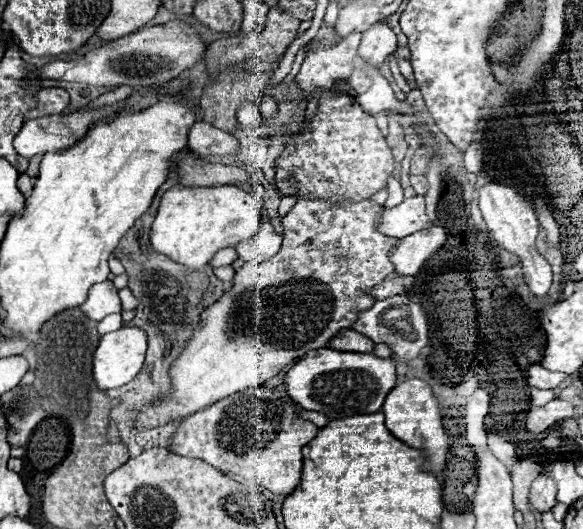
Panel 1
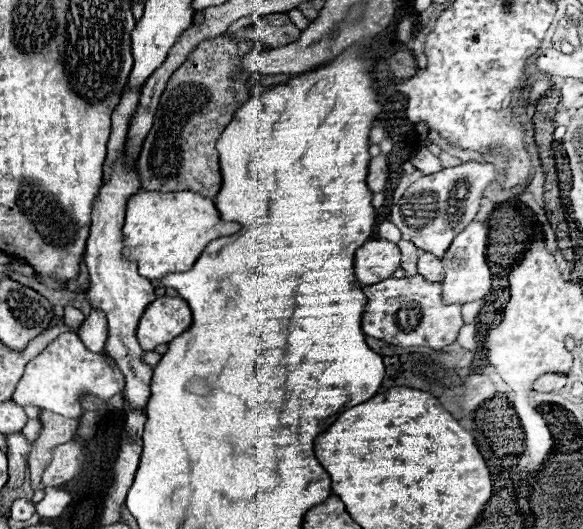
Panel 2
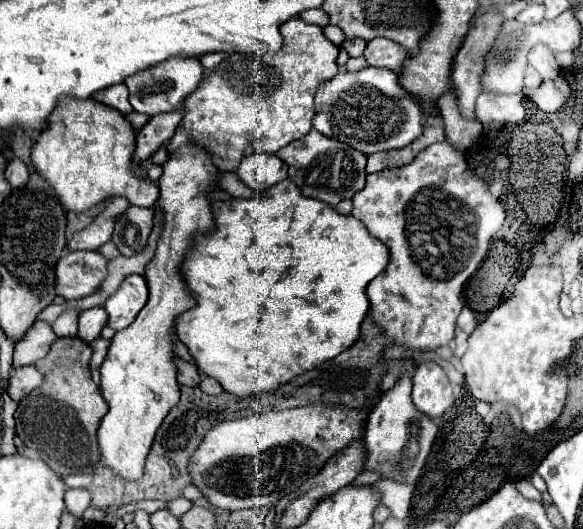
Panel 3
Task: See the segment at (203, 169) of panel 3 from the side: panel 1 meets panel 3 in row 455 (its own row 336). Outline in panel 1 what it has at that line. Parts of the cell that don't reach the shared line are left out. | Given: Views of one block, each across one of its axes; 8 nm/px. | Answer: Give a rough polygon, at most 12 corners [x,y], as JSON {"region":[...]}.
{"region":[[122,326],[94,352],[100,390],[118,388],[144,366],[148,336]]}

